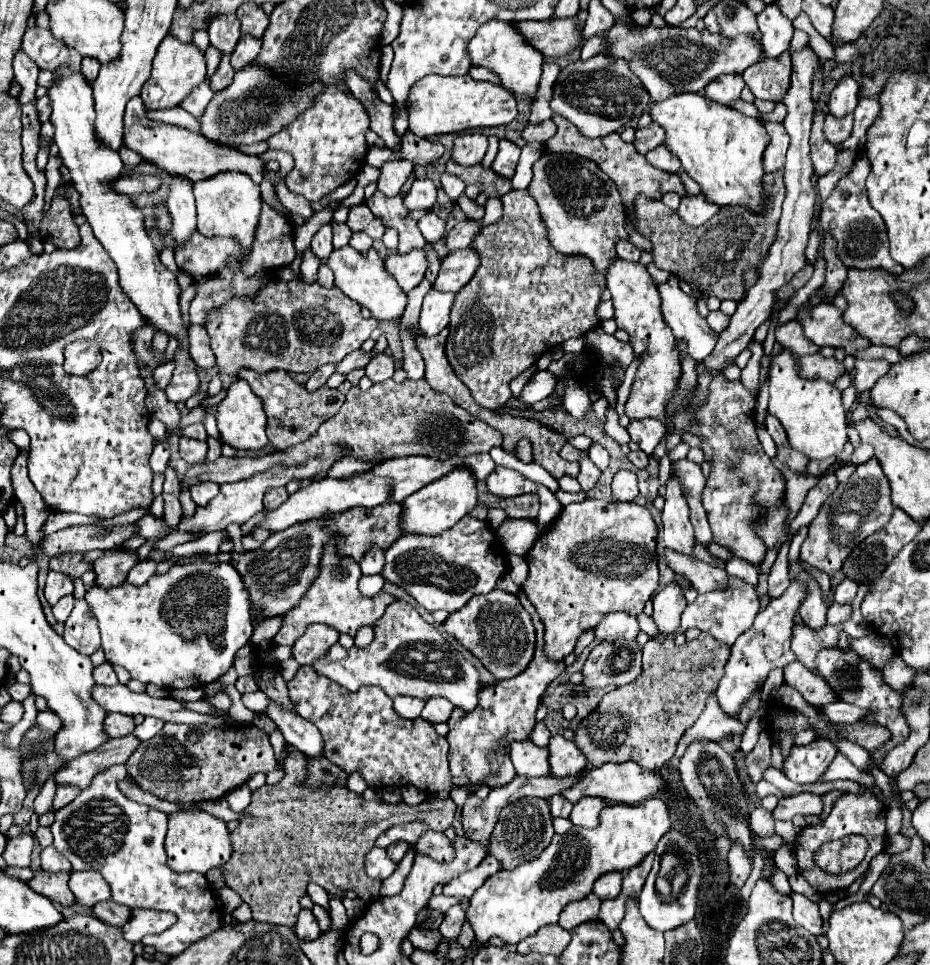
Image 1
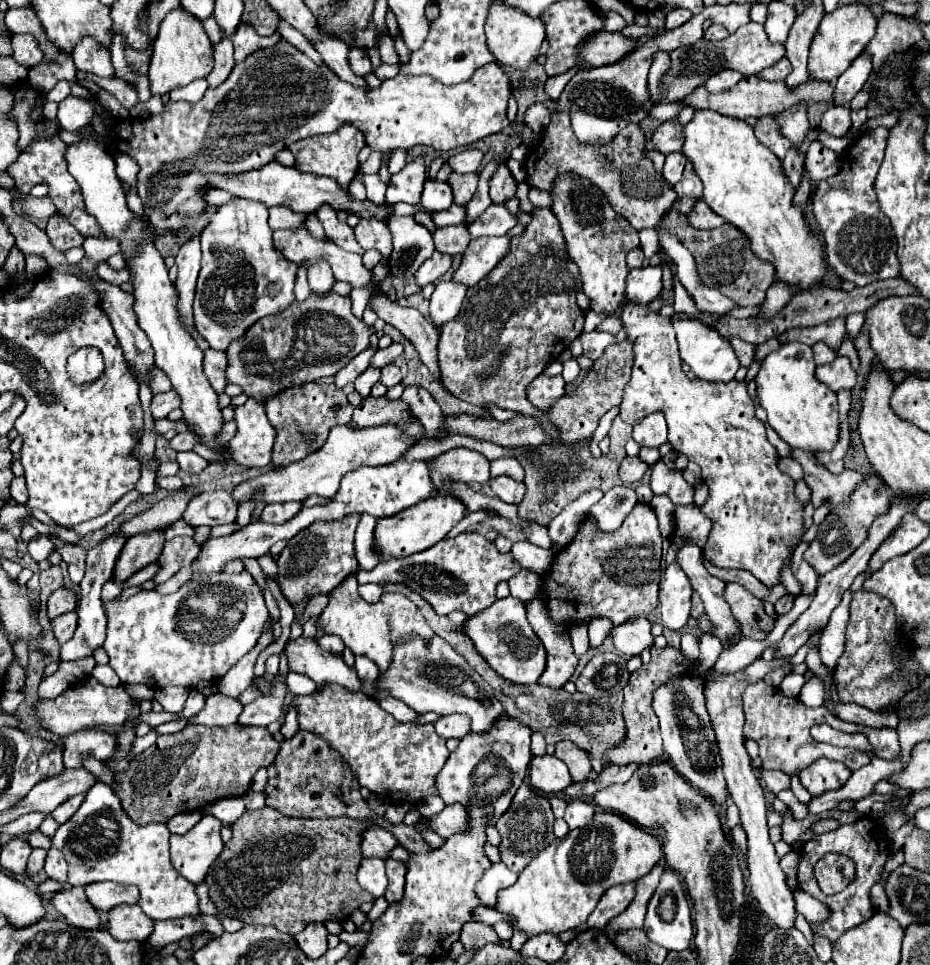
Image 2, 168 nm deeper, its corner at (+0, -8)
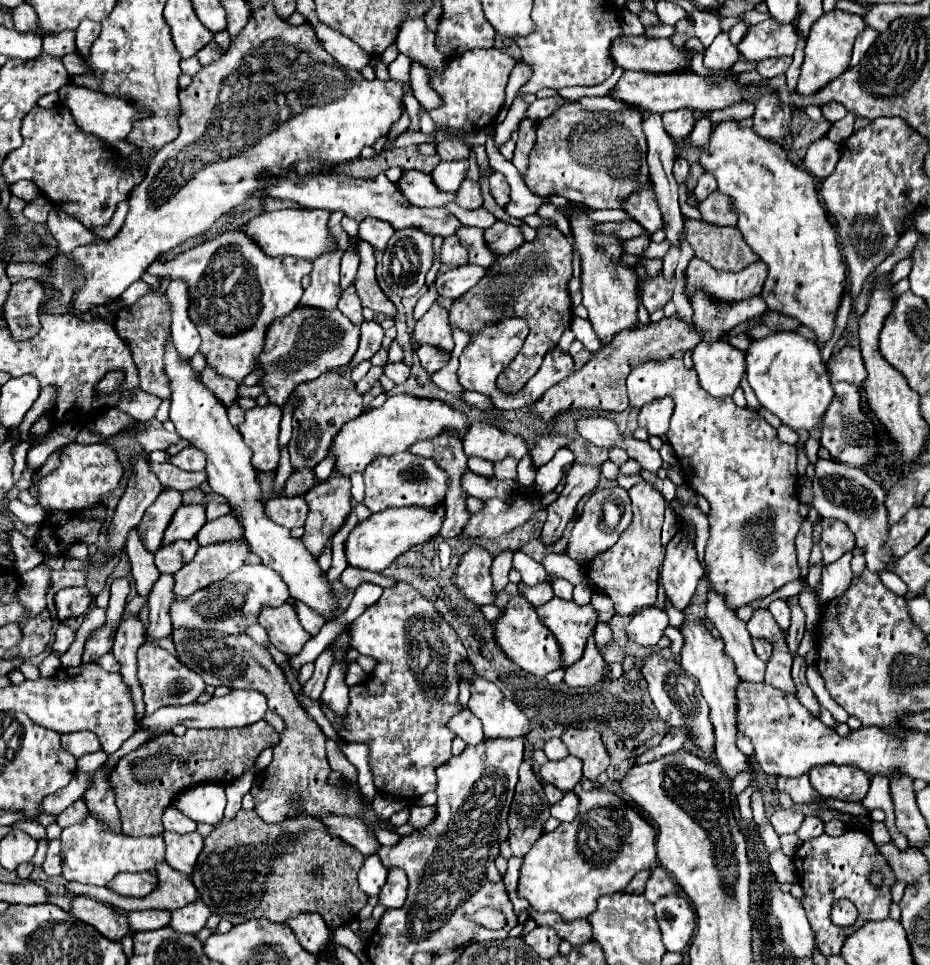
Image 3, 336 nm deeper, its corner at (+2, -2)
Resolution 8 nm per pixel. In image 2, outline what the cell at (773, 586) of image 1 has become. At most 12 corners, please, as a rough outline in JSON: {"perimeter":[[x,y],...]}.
{"perimeter":[[794,594],[782,596],[774,610],[776,614],[786,614],[794,606]]}

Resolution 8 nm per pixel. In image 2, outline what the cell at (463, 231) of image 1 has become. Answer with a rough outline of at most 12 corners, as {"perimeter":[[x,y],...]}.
{"perimeter":[[492,204],[470,222],[470,240],[504,236],[516,218],[502,204]]}

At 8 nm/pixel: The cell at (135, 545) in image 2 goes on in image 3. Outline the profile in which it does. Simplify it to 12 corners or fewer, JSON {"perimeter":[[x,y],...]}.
{"perimeter":[[164,488],[138,524],[146,550],[160,548],[182,492]]}

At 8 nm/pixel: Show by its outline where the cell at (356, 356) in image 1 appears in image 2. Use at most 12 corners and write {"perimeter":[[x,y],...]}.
{"perimeter":[[390,344],[386,350],[376,350],[370,366],[382,368],[402,354],[400,344]]}

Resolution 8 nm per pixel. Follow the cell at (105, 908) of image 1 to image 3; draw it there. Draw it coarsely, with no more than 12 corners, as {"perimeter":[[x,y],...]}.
{"perimeter":[[168,910],[128,912],[134,932],[158,930],[170,924]]}

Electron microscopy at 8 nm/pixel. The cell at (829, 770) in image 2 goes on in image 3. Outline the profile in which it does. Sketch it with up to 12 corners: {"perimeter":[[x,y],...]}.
{"perimeter":[[854,766],[808,772],[824,798],[862,802],[870,774]]}

